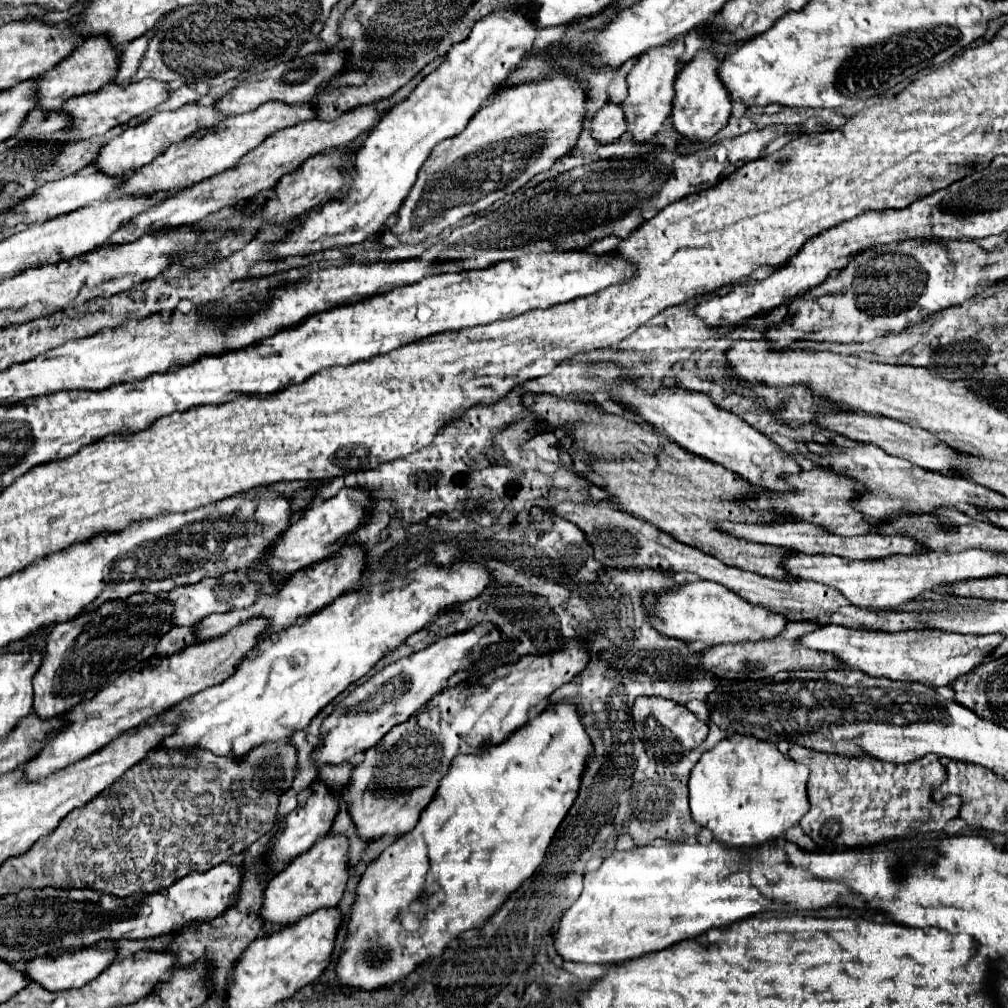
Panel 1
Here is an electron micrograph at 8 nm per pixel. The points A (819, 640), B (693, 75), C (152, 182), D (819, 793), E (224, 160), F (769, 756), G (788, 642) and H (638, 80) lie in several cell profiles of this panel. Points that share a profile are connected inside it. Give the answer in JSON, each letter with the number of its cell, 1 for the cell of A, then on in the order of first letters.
{"A":1,"B":2,"C":3,"D":4,"E":3,"F":5,"G":6,"H":7}

